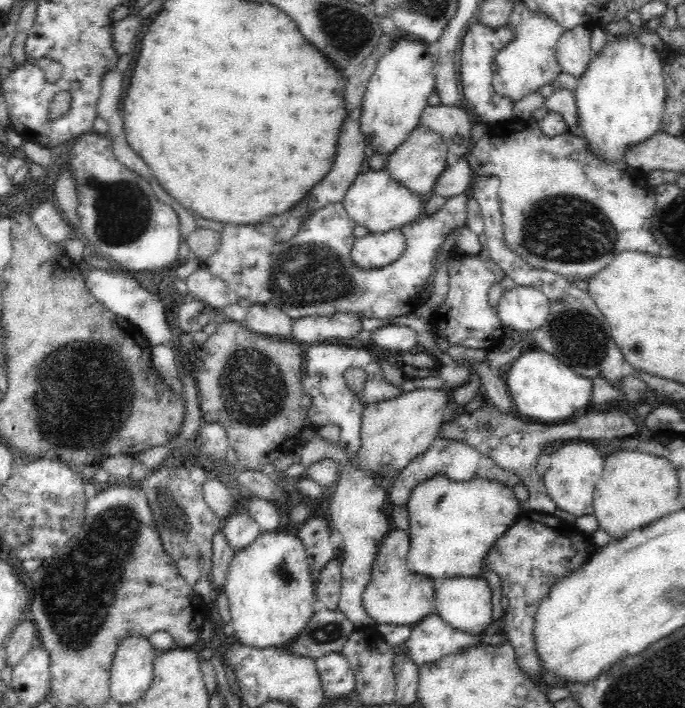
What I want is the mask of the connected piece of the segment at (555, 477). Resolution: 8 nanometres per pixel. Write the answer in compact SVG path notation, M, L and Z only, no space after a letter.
M567 441L551 455L551 464L543 473L543 483L550 498L560 510L575 516L593 514L593 492L603 473L605 457L593 441Z

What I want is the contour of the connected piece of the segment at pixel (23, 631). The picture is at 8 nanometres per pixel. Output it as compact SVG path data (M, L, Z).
M31 618L25 619L14 628L12 634L4 645L6 649L6 664L14 666L21 661L21 658L34 646L37 645L38 629L34 626Z

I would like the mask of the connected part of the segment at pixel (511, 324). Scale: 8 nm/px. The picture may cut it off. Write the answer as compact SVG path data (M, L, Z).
M516 286L504 290L496 312L504 328L528 334L544 325L550 310L549 298L533 286Z

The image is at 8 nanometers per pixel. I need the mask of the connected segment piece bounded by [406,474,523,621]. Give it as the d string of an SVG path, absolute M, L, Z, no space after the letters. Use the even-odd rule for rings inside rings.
M436 474L412 490L406 508L410 525L406 529L410 535L407 569L433 579L458 576L483 578L490 582L492 621L503 617L506 604L500 604L500 601L505 595L497 574L484 565L484 558L494 546L494 540L498 540L523 511L514 490L497 480L475 478L458 482Z

